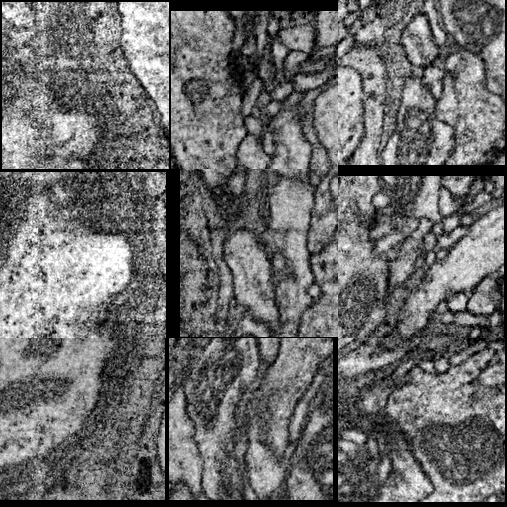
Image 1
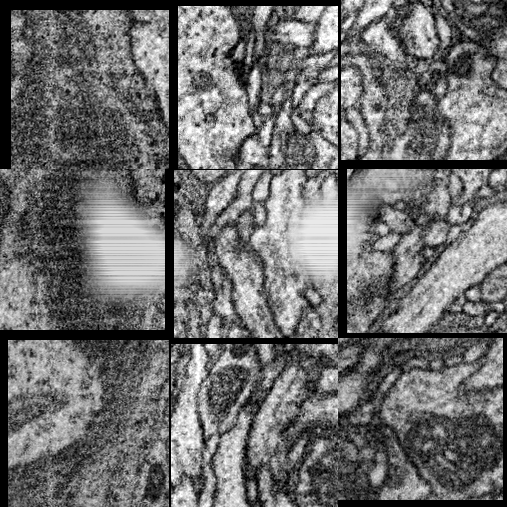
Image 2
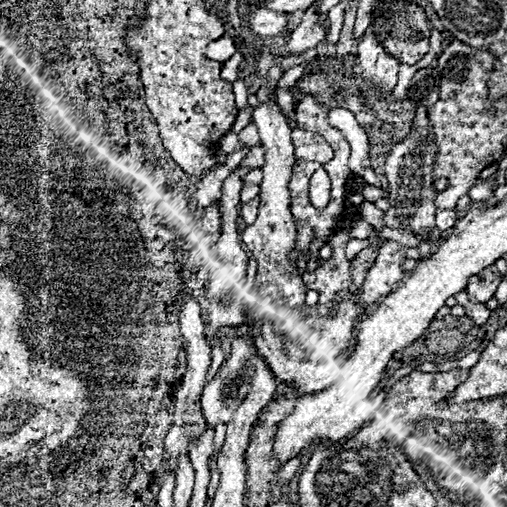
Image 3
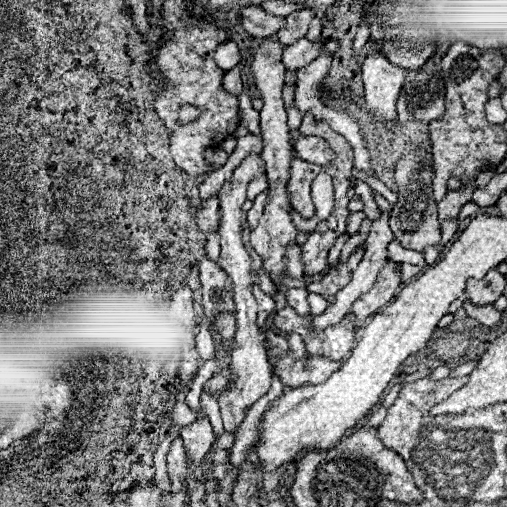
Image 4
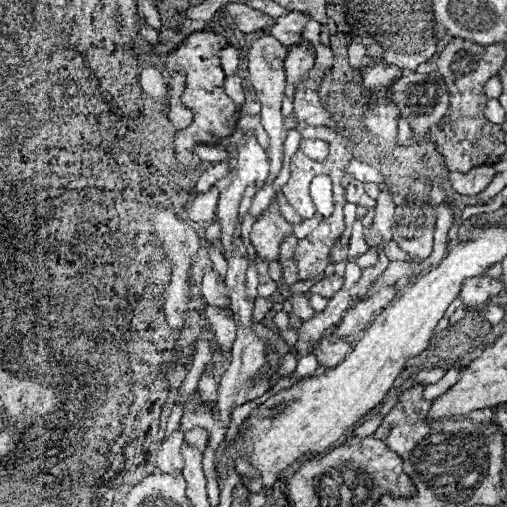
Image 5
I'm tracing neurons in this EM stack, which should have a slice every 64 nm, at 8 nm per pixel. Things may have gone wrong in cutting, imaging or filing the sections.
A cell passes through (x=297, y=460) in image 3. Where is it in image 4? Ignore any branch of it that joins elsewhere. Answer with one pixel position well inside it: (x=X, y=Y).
(x=271, y=481)

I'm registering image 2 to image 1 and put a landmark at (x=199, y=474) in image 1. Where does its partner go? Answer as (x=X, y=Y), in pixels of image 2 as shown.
(x=206, y=486)

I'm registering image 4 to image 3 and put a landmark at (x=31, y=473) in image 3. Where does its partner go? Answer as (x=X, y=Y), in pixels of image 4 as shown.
(x=26, y=469)

